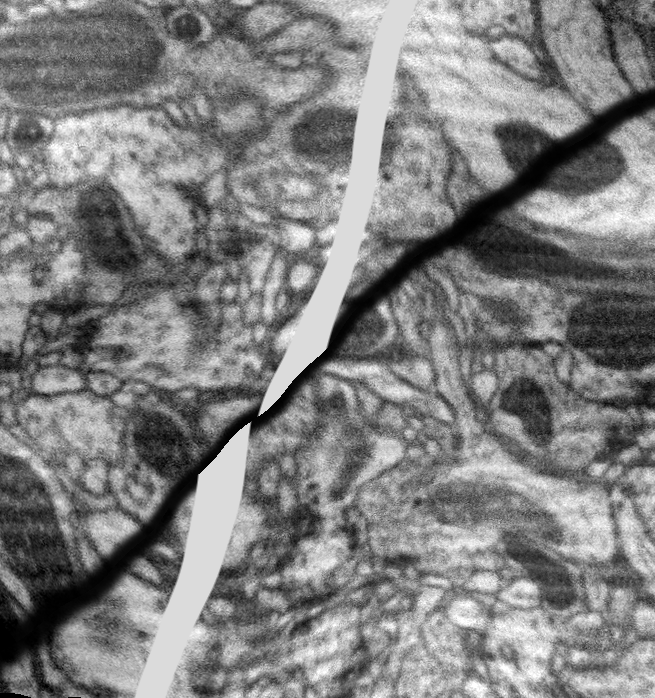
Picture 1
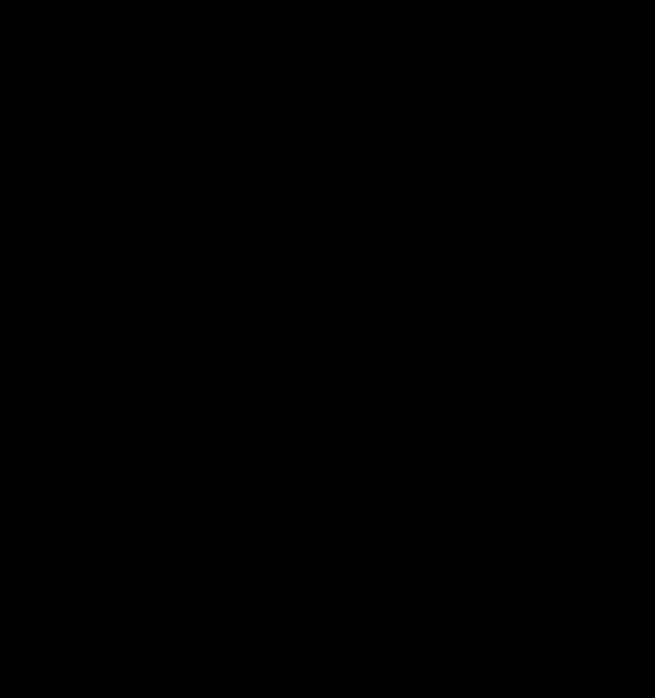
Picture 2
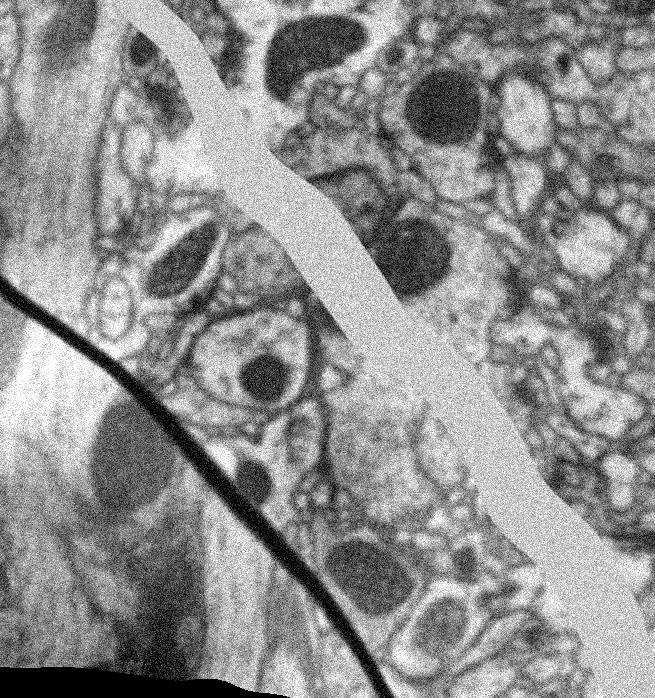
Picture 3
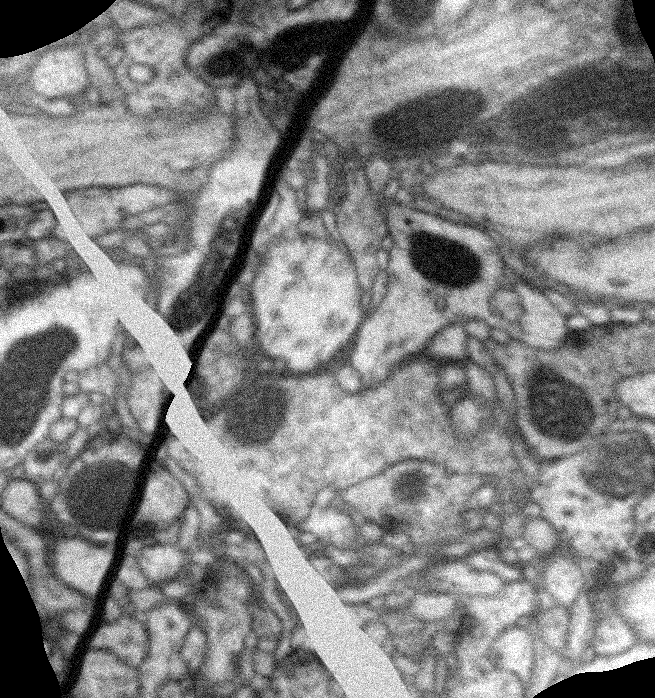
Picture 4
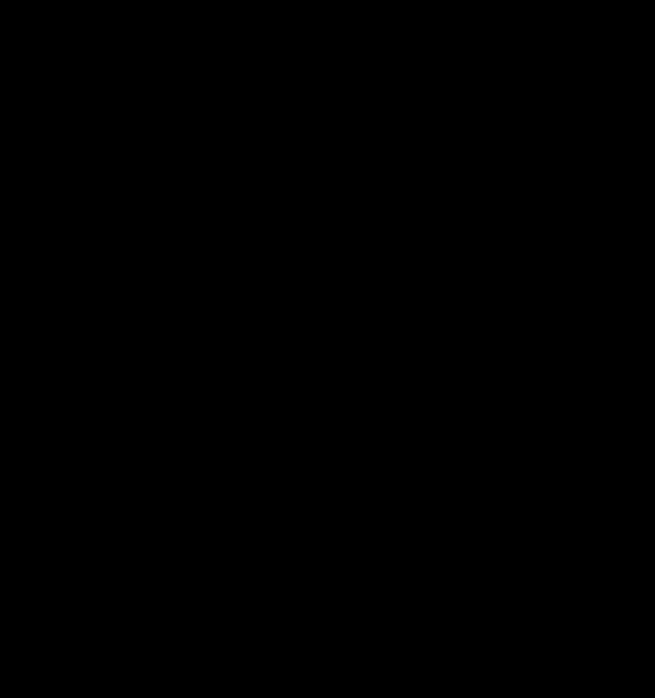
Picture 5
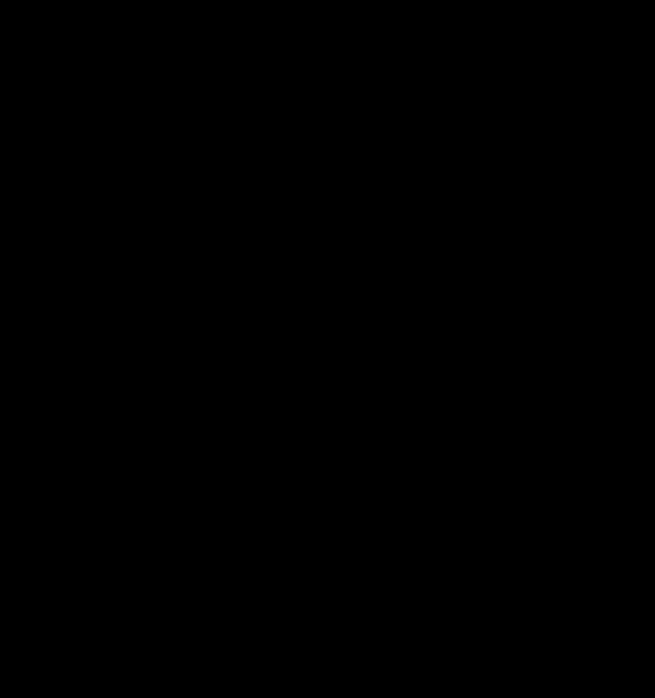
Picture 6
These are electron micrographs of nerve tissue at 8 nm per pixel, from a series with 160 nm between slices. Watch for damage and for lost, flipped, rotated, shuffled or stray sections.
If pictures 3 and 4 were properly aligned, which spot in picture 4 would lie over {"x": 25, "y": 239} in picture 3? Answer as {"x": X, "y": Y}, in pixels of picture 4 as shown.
{"x": 164, "y": 112}

